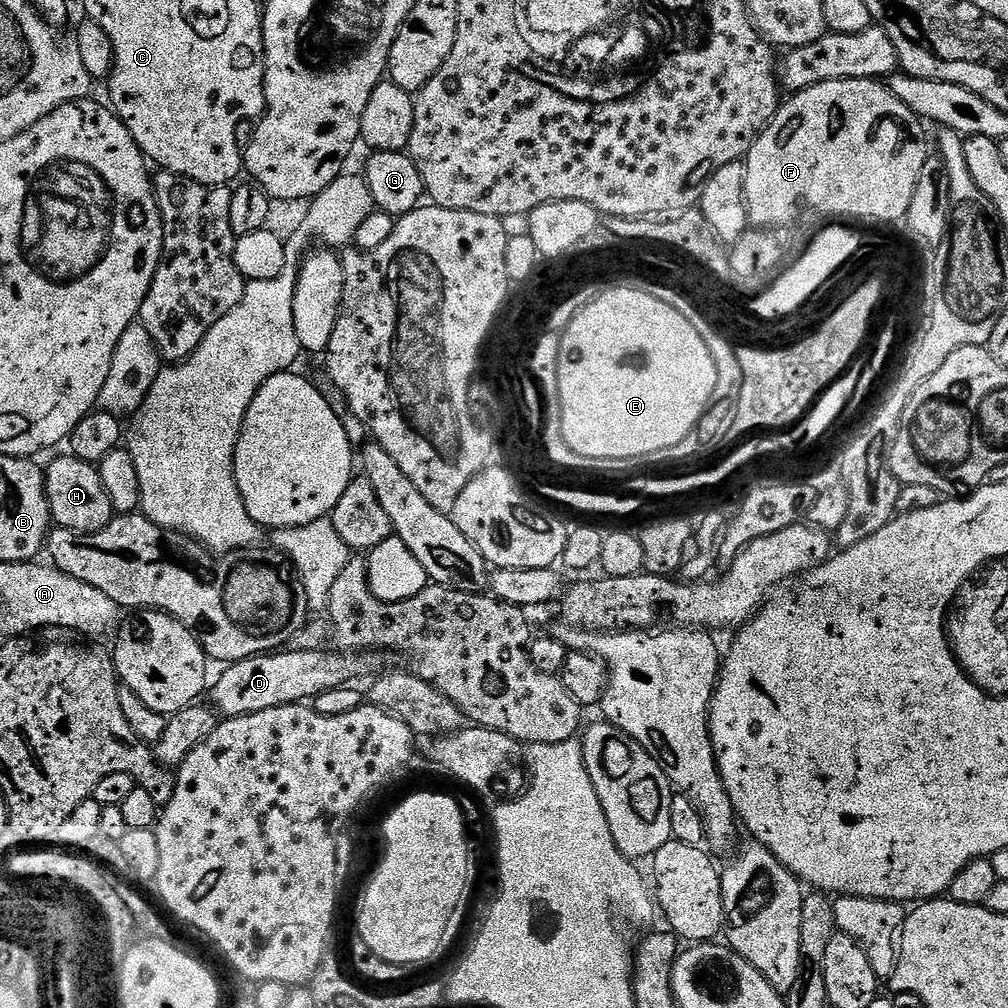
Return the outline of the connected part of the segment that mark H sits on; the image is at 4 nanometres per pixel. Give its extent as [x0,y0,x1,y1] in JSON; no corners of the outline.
[44,454,114,532]

